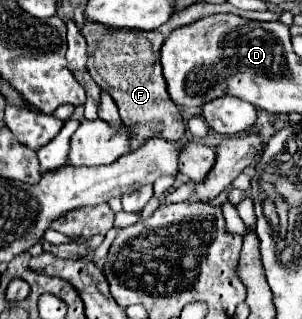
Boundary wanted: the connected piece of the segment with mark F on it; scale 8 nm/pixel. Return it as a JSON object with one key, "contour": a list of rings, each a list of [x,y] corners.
{"contour":[[[86,23],[82,35],[88,43],[88,71],[92,79],[112,95],[122,121],[134,127],[132,149],[140,147],[150,137],[164,137],[170,141],[182,139],[184,121],[178,121],[182,119],[182,113],[168,95],[166,79],[160,67],[160,45],[164,37],[156,31],[120,31],[98,27],[96,23]]]}

